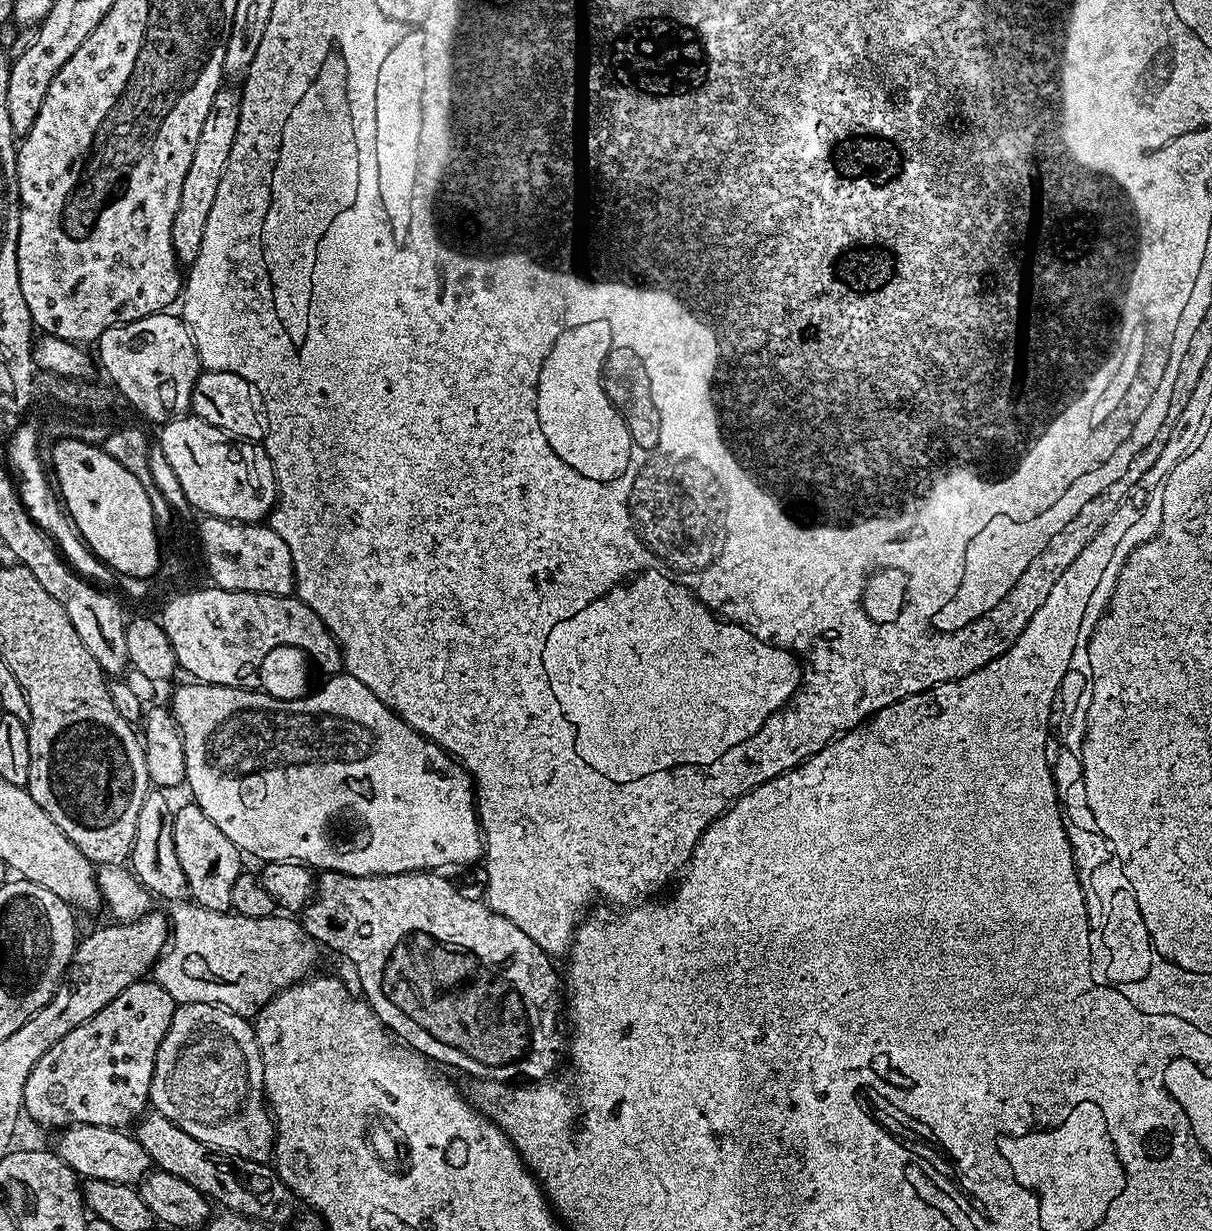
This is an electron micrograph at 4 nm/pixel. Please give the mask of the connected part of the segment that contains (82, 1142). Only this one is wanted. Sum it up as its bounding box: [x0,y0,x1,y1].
[54,1124,153,1185]

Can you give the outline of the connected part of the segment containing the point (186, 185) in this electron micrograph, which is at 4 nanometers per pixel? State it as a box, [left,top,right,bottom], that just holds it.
[170,86,242,266]

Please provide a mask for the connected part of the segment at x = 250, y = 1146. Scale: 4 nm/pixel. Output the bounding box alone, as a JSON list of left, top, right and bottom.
[148,1004,274,1162]

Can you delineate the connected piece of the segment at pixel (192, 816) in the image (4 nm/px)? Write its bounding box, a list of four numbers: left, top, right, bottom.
[172,802,242,912]

